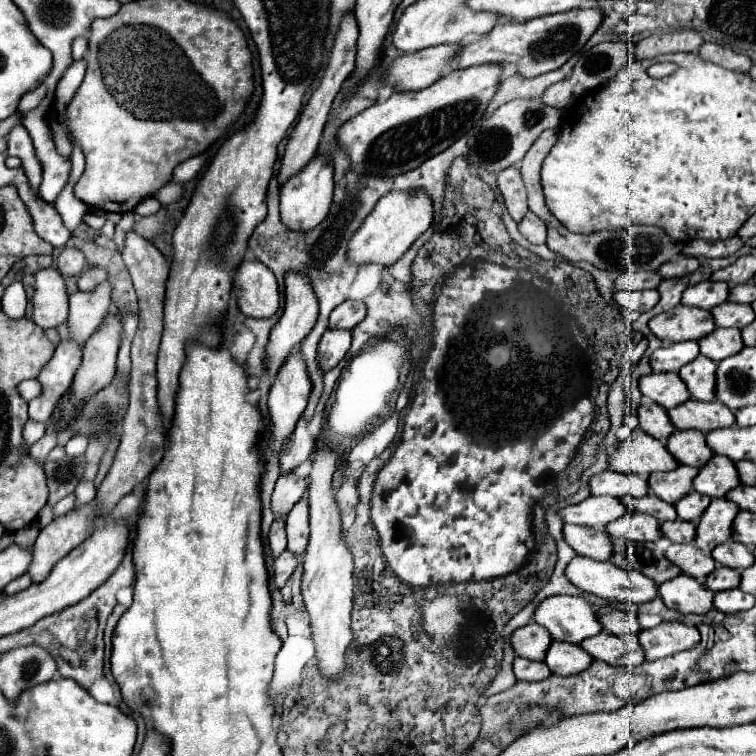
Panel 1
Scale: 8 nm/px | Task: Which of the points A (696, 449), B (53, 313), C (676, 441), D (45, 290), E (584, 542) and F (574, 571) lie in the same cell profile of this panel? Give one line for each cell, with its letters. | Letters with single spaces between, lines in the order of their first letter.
A C
B D
E
F

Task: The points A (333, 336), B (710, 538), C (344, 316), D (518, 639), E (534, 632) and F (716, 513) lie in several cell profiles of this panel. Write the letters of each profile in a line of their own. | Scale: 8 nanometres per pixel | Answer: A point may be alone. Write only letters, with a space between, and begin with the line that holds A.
A
B F
C
D E

